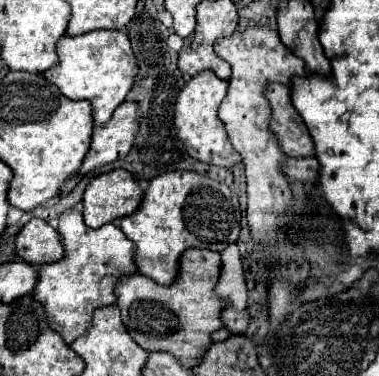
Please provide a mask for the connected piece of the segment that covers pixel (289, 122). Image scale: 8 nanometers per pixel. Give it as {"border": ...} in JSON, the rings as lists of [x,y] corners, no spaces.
{"border":[[[273,83],[273,87],[267,91],[267,97],[273,109],[271,131],[279,135],[281,149],[287,153],[287,157],[313,157],[313,139],[291,103],[291,89],[287,85]]]}

